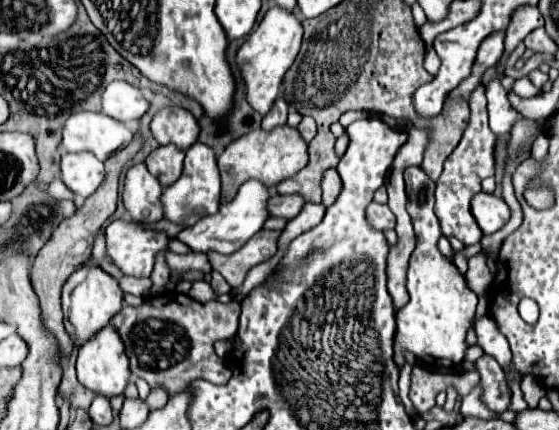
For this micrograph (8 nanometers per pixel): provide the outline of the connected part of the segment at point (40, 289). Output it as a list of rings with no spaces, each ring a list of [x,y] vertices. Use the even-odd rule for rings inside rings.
[[[136,135],[132,139],[132,143],[120,151],[116,151],[116,155],[110,155],[104,165],[106,165],[106,177],[104,183],[84,201],[84,205],[80,209],[76,209],[76,215],[72,215],[72,219],[64,219],[64,223],[60,223],[60,227],[56,227],[56,231],[52,233],[52,239],[38,251],[32,269],[30,269],[30,279],[32,279],[32,289],[40,299],[40,309],[42,309],[42,325],[46,327],[46,331],[50,331],[56,341],[58,341],[58,353],[60,359],[68,359],[68,355],[72,353],[74,341],[72,337],[66,333],[64,329],[64,317],[62,317],[62,307],[60,307],[60,293],[62,293],[62,285],[66,283],[66,279],[82,265],[90,259],[92,255],[92,245],[94,245],[94,237],[96,233],[104,227],[104,223],[108,221],[108,217],[116,211],[116,201],[118,201],[118,181],[120,181],[120,171],[122,167],[136,155],[136,151],[140,149],[140,137]]]

